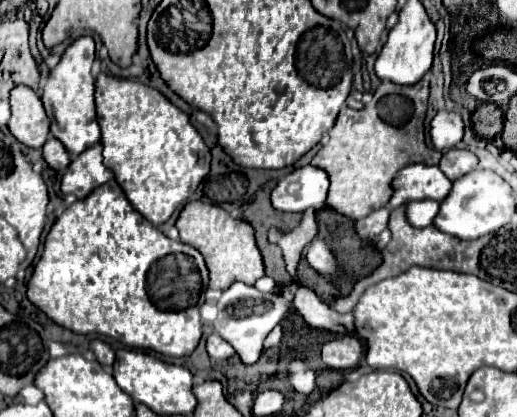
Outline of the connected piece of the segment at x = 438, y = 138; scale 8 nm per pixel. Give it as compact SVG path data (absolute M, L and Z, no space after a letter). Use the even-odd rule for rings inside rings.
M439 110L431 120L431 142L437 150L449 150L463 138L463 120L457 112Z

